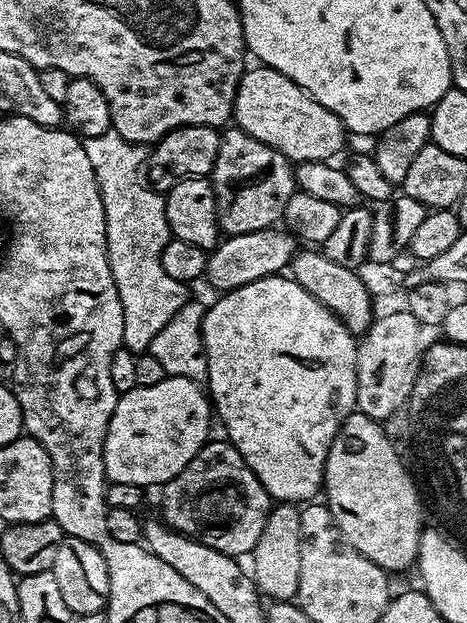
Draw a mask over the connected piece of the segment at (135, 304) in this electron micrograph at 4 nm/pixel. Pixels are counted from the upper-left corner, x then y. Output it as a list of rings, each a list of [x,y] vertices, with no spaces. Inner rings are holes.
[[[113,129],[102,136],[85,138],[83,143],[86,156],[90,156],[90,165],[94,167],[94,176],[106,212],[110,272],[122,300],[123,349],[144,352],[154,336],[190,300],[189,287],[174,280],[174,276],[166,276],[162,269],[162,248],[166,248],[170,237],[164,211],[164,194],[149,188],[142,177],[150,153],[145,143],[126,140]]]

